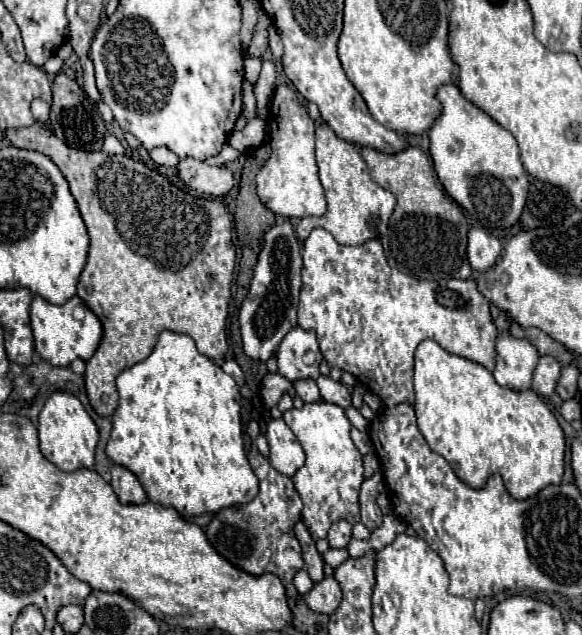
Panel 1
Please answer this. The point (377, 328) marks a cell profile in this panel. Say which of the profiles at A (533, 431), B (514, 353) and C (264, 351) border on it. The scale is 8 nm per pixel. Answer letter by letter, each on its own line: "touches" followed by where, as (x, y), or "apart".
A: touches (449, 353)
B: touches (494, 344)
C: touches (298, 303)

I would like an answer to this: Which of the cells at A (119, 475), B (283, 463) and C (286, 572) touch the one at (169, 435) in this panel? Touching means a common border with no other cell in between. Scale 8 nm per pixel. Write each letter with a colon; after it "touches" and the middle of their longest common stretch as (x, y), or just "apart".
A: touches (137, 478)
B: apart
C: touches (254, 497)

